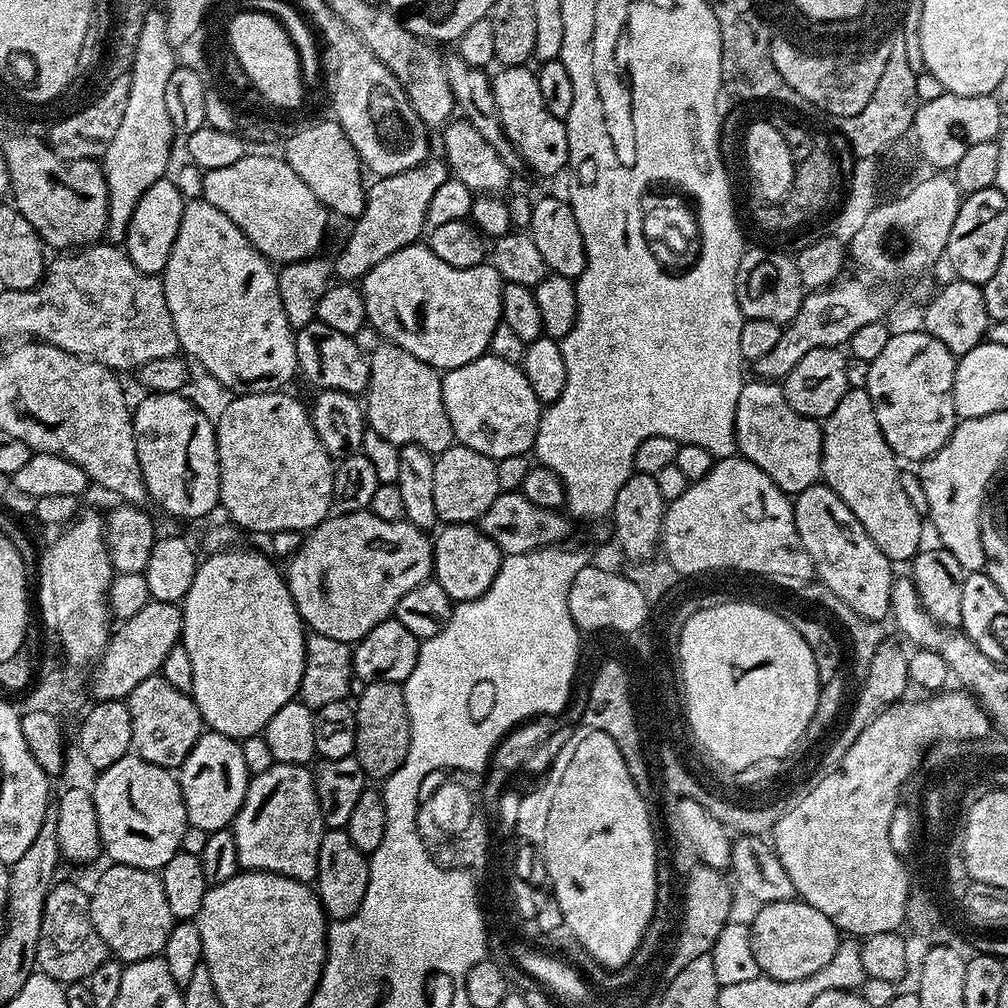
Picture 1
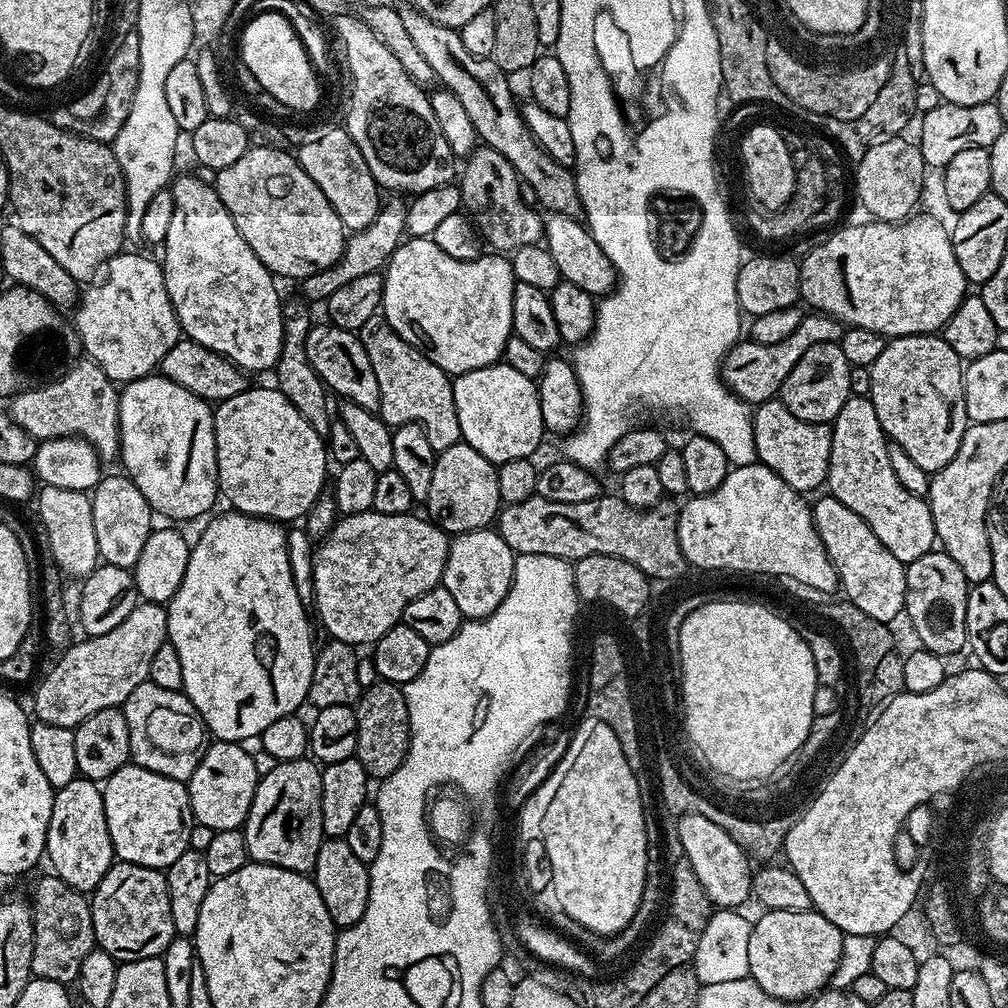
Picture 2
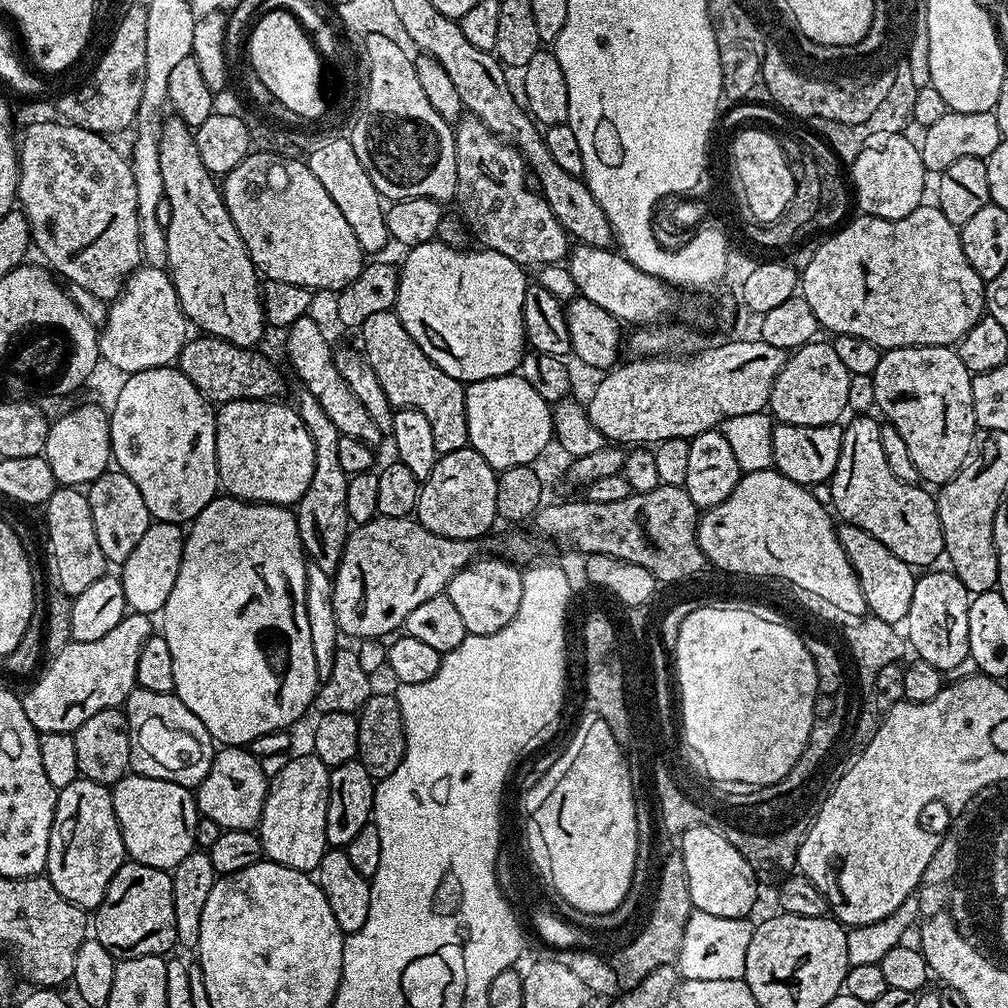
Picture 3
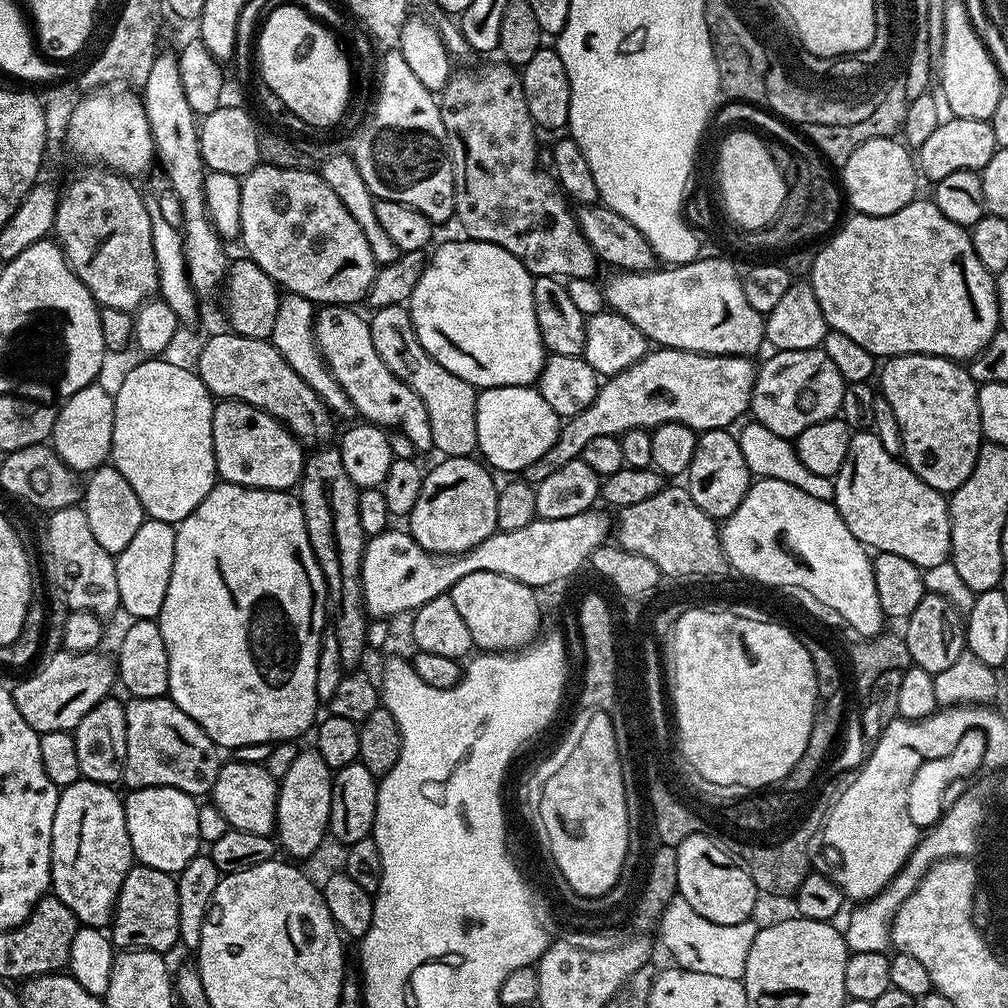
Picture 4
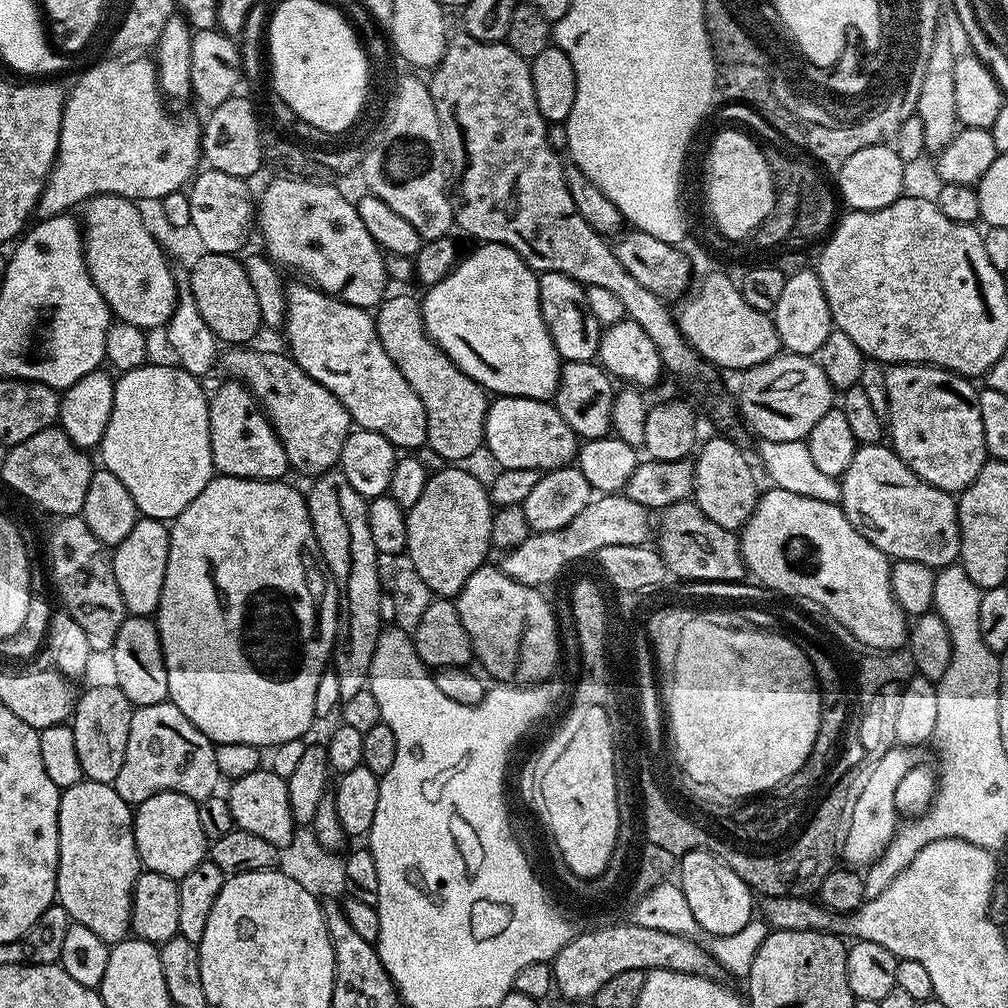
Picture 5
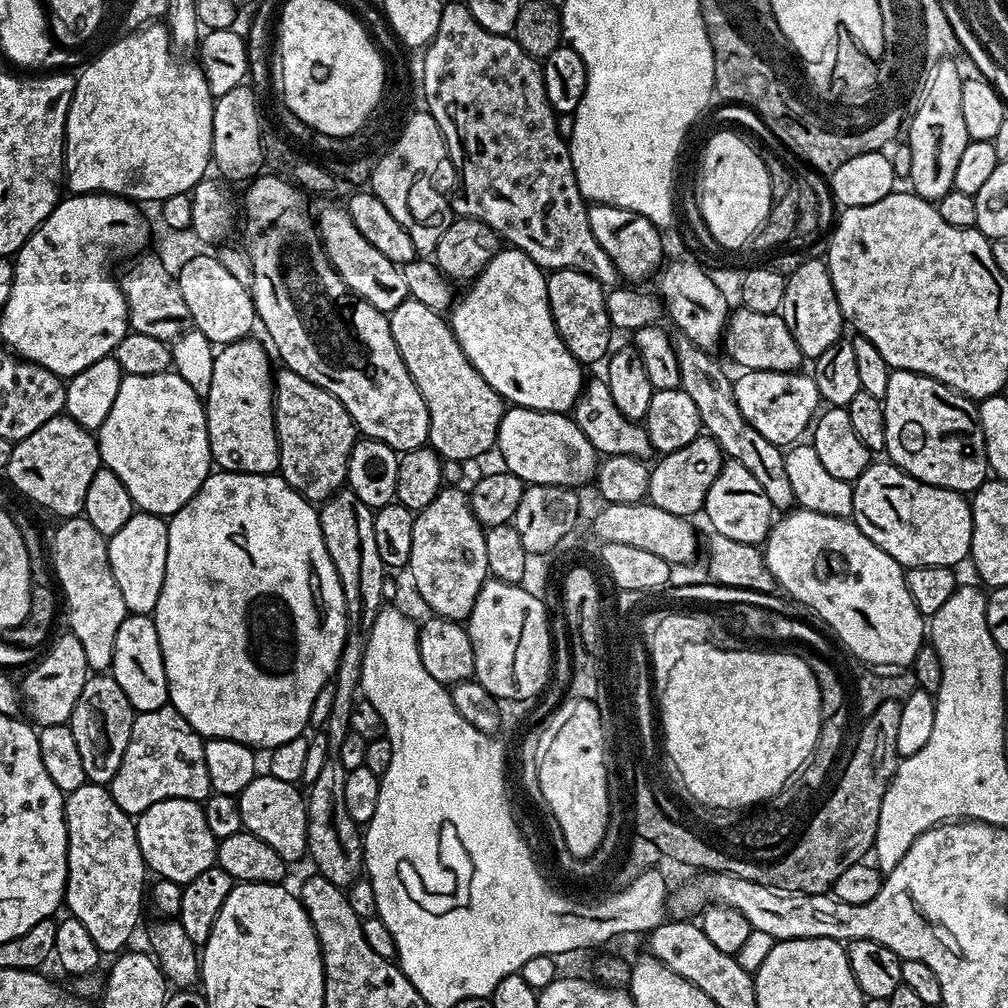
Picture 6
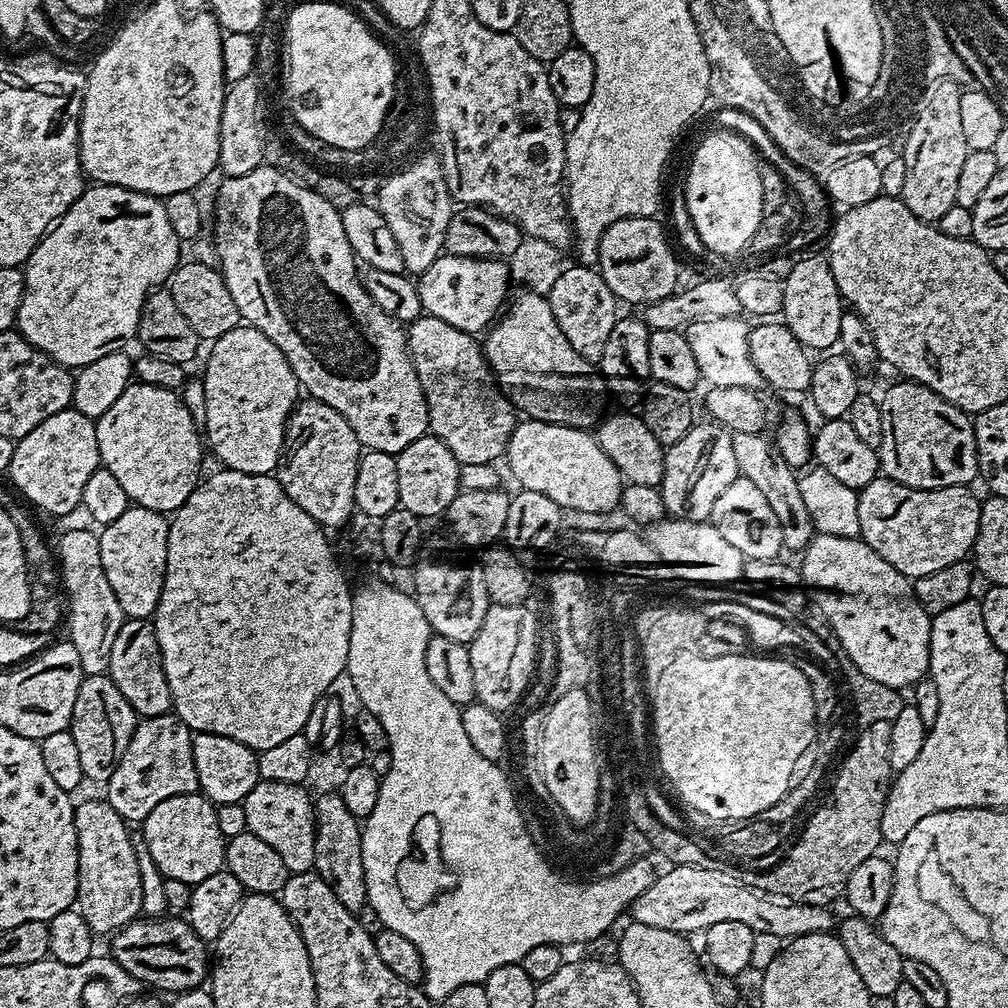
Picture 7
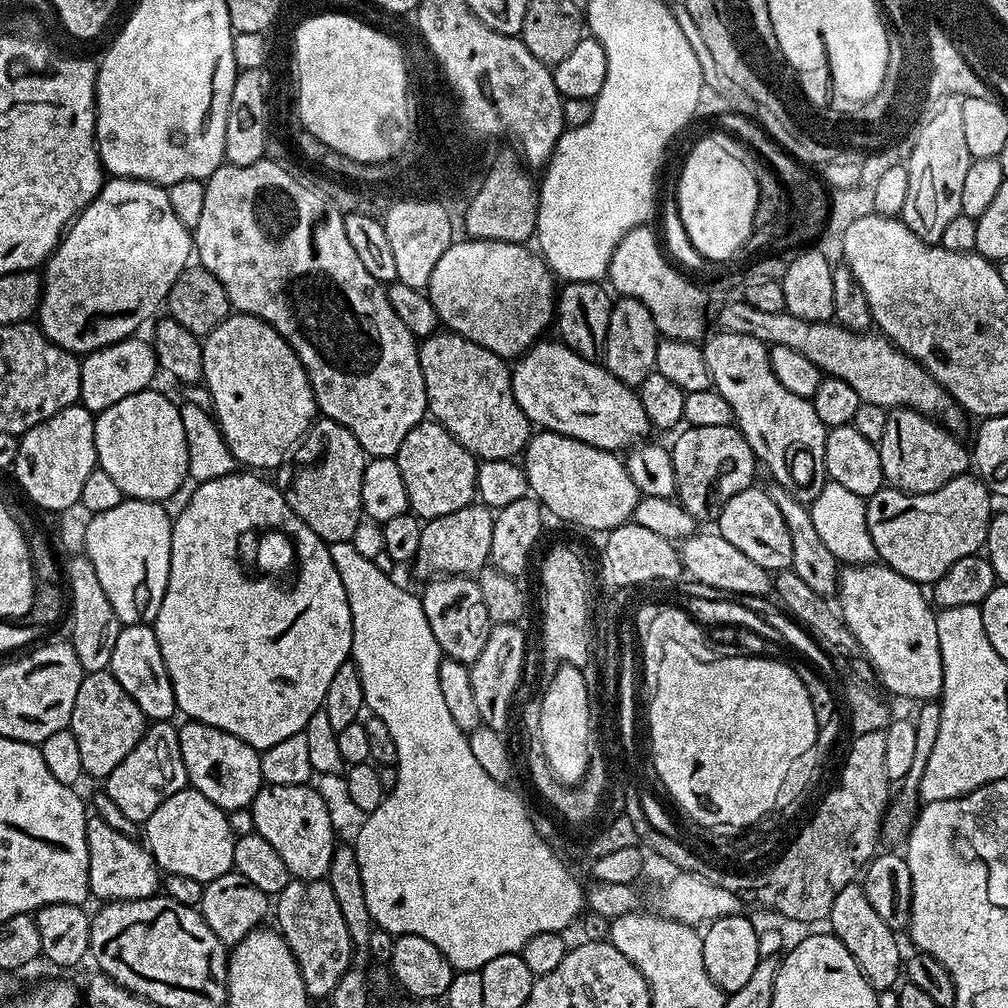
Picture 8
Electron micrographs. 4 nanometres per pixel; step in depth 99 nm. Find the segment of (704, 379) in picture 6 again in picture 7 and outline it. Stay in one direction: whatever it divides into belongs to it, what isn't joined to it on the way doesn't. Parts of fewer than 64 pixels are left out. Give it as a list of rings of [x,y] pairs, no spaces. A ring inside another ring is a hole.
[[[735,433],[732,436],[734,458],[738,458],[740,475],[750,478],[754,486],[766,498],[770,510],[774,510],[774,518],[778,518],[778,526],[782,526],[782,538],[785,549],[790,553],[803,553],[804,545],[809,544],[813,536],[817,535],[818,526],[812,520],[810,510],[806,510],[806,502],[800,488],[800,476],[797,469],[791,468],[770,443],[764,434]]]

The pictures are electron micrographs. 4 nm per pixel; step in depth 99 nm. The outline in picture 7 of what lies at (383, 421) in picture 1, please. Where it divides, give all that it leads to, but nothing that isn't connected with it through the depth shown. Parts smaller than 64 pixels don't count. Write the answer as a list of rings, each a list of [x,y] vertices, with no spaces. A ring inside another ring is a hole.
[[[427,314],[420,315],[417,320],[407,325],[406,335],[408,353],[428,403],[428,426],[431,435],[446,442],[450,454],[454,454],[459,464],[491,464],[499,461],[499,456],[501,459],[508,451],[510,434],[518,423],[518,412],[500,387],[492,369],[488,367],[477,337],[473,333],[450,326],[450,322],[442,322],[442,318]]]

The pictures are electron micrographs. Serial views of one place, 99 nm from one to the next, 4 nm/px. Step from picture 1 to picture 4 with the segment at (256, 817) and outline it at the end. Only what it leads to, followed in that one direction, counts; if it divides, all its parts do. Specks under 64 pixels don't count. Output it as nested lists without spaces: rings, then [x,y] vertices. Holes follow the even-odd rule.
[[[308,746],[305,752],[304,749],[297,751],[294,762],[290,765],[290,770],[286,770],[286,774],[279,777],[276,794],[276,830],[274,836],[278,841],[279,847],[283,851],[285,848],[289,852],[289,854],[287,853],[289,857],[300,856],[300,858],[307,858],[322,846],[329,835],[328,819],[330,818],[333,775],[334,769],[326,766],[326,761],[322,758],[322,754],[318,754],[315,747]]]

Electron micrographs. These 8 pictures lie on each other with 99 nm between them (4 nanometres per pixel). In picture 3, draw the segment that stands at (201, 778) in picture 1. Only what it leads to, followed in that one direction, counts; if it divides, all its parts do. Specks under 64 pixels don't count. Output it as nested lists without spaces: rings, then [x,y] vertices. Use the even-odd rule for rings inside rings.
[[[224,746],[217,751],[215,758],[212,759],[210,774],[202,778],[202,782],[195,789],[196,810],[201,817],[212,819],[218,824],[221,830],[252,830],[260,823],[262,806],[266,802],[268,793],[269,777],[264,775],[259,759],[253,756],[251,751],[244,746]]]

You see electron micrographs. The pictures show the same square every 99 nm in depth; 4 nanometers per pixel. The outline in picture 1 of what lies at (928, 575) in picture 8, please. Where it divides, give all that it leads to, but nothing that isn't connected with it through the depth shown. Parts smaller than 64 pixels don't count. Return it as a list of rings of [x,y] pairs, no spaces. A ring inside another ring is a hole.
[[[849,388],[842,402],[838,402],[838,406],[834,406],[827,420],[823,421],[822,431],[824,433],[823,483],[833,488],[842,498],[842,502],[846,502],[846,506],[852,508],[852,513],[859,518],[864,529],[872,535],[874,543],[886,553],[889,560],[911,561],[922,548],[922,543],[920,544],[922,516],[916,512],[901,490],[895,493],[896,496],[892,496],[890,489],[876,488],[876,476],[897,475],[898,460],[892,455],[892,447],[888,445],[878,426],[878,418],[874,414],[874,406],[867,391],[864,388]],[[883,508],[885,524],[880,525],[876,512],[882,511]],[[900,520],[908,527],[908,532],[902,533],[900,540],[891,540]]]

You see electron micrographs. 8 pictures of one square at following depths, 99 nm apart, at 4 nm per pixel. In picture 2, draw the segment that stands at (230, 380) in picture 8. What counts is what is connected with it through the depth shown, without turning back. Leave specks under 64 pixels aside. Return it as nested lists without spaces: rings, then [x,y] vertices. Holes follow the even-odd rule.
[[[249,386],[215,405],[212,414],[216,439],[216,479],[221,497],[229,500],[237,512],[261,516],[263,520],[296,520],[306,517],[320,499],[330,476],[330,457],[325,441],[311,428],[299,410],[284,397],[276,386],[255,388]]]

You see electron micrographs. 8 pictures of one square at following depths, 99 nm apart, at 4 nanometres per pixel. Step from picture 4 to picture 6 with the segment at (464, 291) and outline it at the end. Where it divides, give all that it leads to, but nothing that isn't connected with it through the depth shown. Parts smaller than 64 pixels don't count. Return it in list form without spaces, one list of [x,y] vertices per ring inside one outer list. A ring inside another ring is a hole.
[[[504,246],[501,247],[500,253],[497,256],[490,258],[490,262],[480,271],[480,275],[471,281],[469,288],[472,289],[461,300],[459,297],[455,301],[454,307],[450,312],[450,323],[453,334],[458,338],[458,346],[462,346],[462,350],[466,354],[466,358],[470,358],[474,370],[478,370],[478,374],[482,374],[482,378],[486,378],[486,382],[490,382],[490,386],[494,386],[496,393],[503,396],[509,405],[517,408],[529,408],[530,410],[542,410],[543,412],[571,413],[575,409],[576,401],[580,399],[584,391],[586,383],[585,369],[580,361],[574,358],[574,354],[570,354],[570,350],[564,345],[558,330],[554,326],[554,318],[552,317],[550,302],[548,301],[548,278],[545,269],[534,263],[522,250],[511,246]]]

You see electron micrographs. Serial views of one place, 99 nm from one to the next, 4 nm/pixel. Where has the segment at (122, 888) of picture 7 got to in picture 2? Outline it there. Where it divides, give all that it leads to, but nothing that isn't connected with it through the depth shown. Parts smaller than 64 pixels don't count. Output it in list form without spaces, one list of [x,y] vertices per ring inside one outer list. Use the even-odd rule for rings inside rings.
[[[77,778],[66,786],[55,789],[52,813],[48,827],[46,860],[52,863],[51,871],[74,891],[91,894],[102,882],[106,870],[114,863],[110,830],[106,826],[104,793],[95,780]]]

